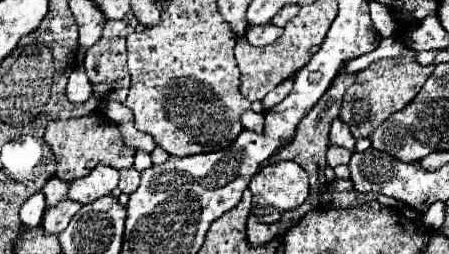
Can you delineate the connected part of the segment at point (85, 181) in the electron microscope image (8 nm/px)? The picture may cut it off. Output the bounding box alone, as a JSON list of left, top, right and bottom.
[69,164,119,204]

